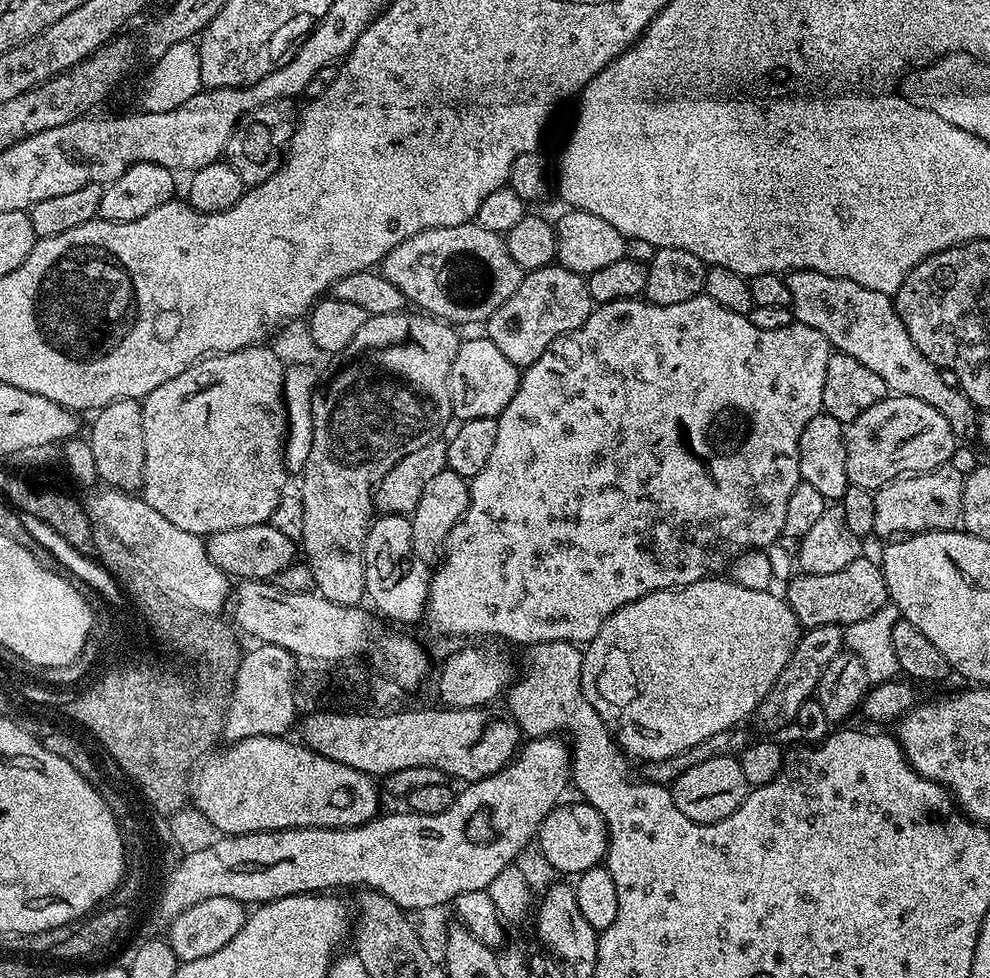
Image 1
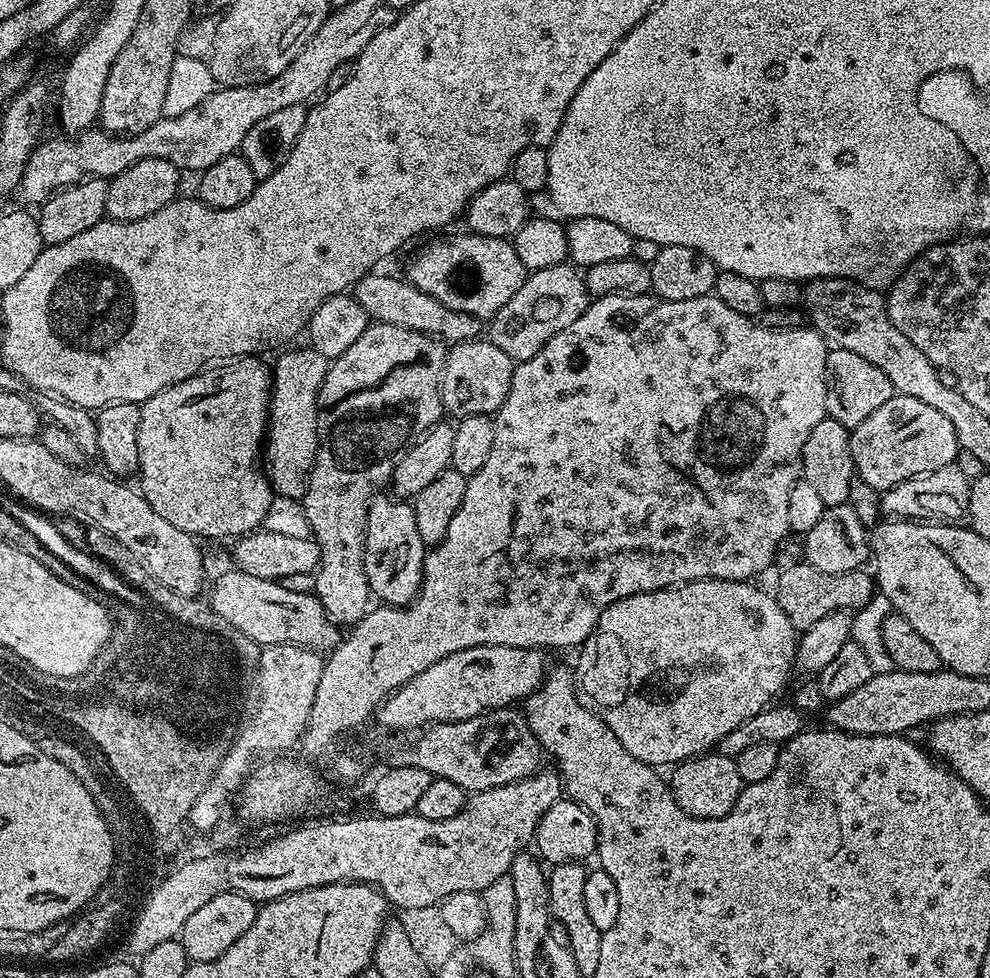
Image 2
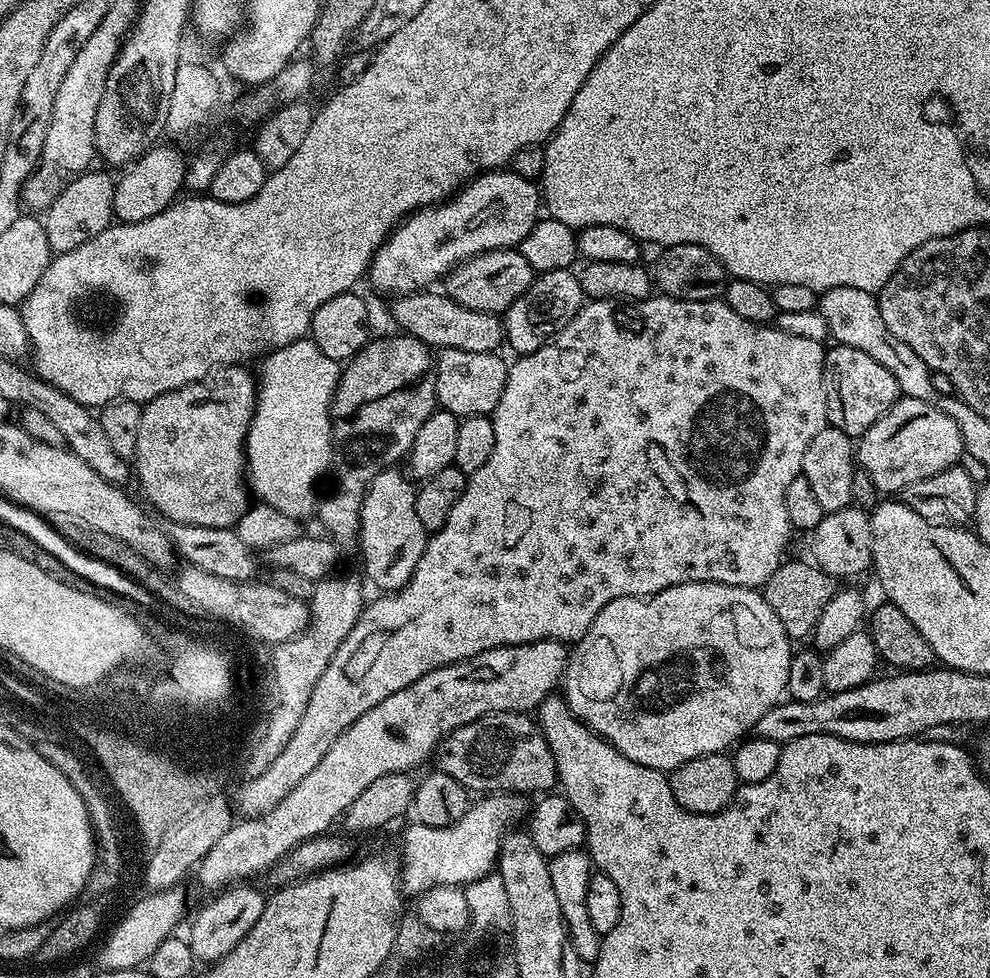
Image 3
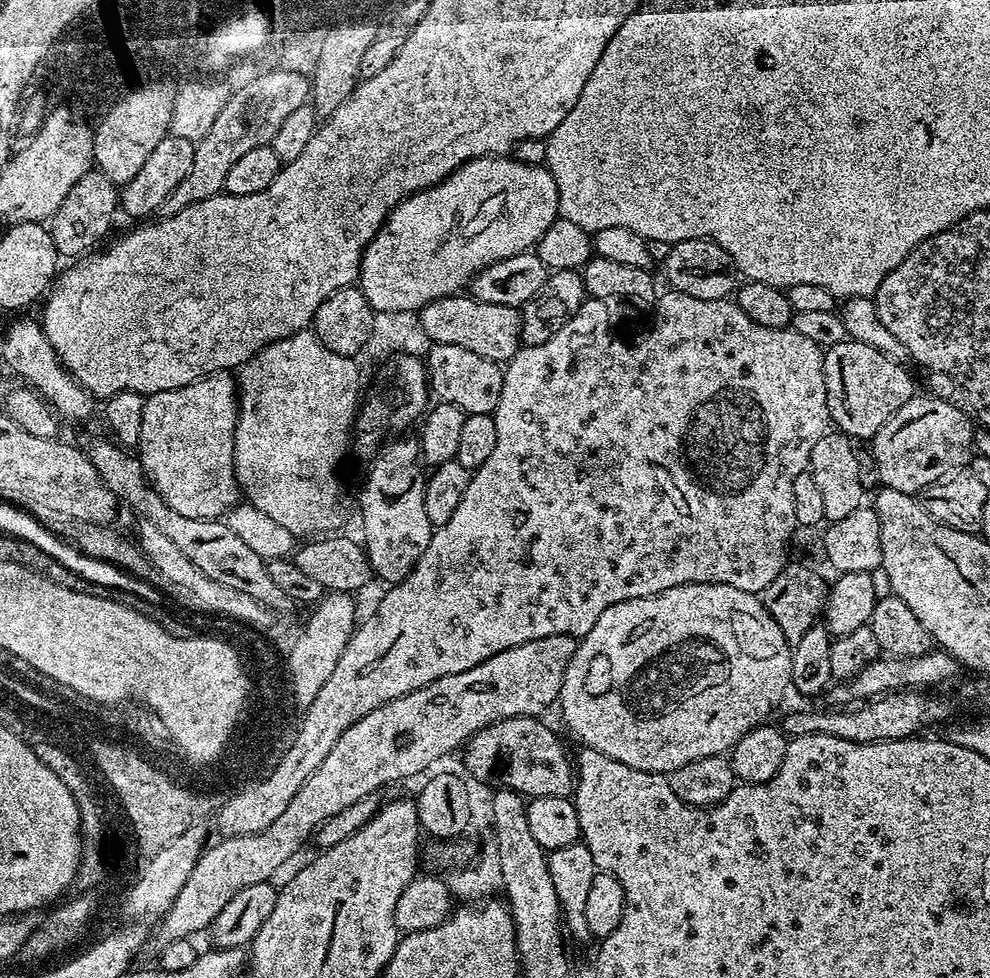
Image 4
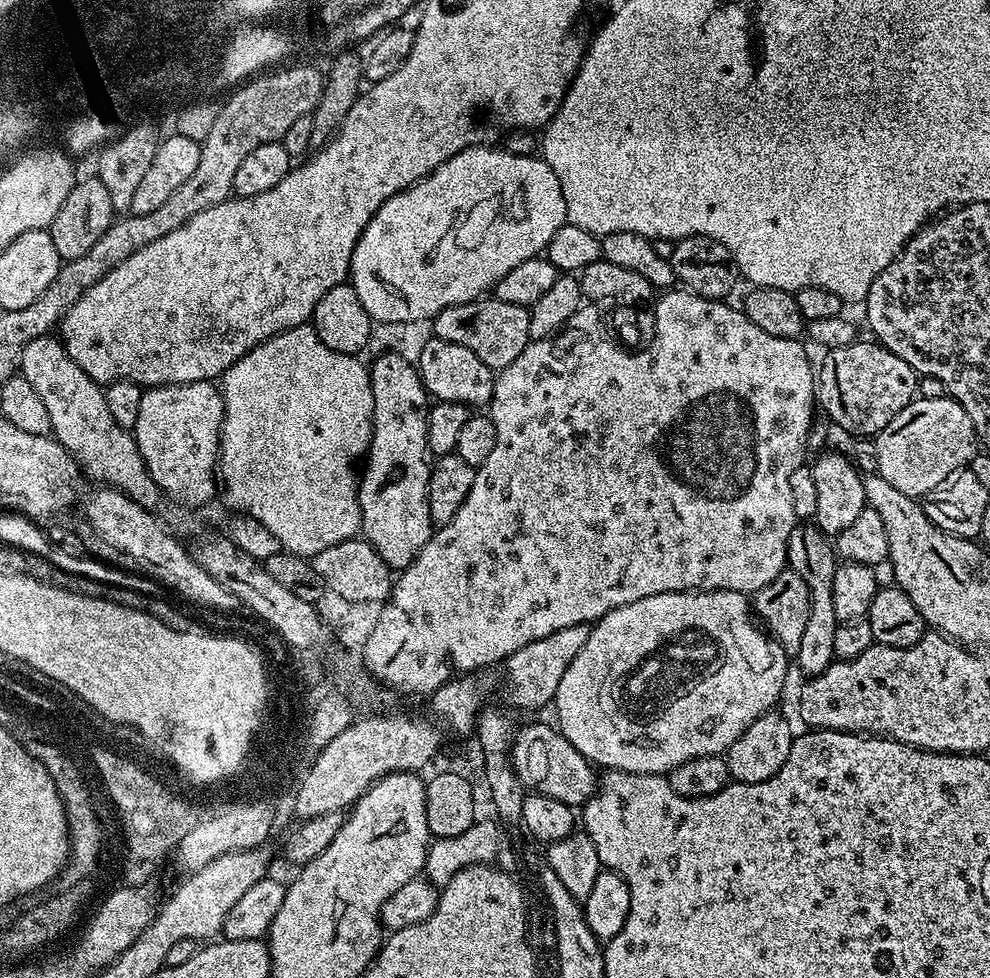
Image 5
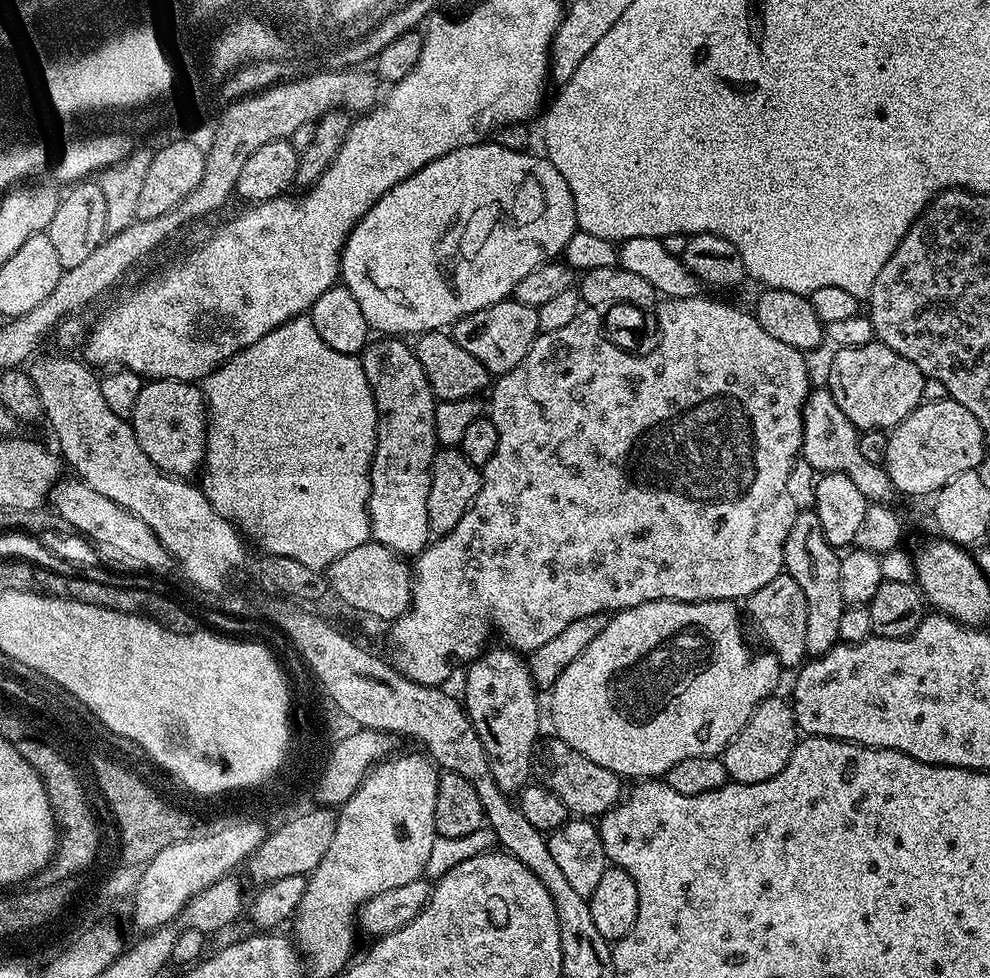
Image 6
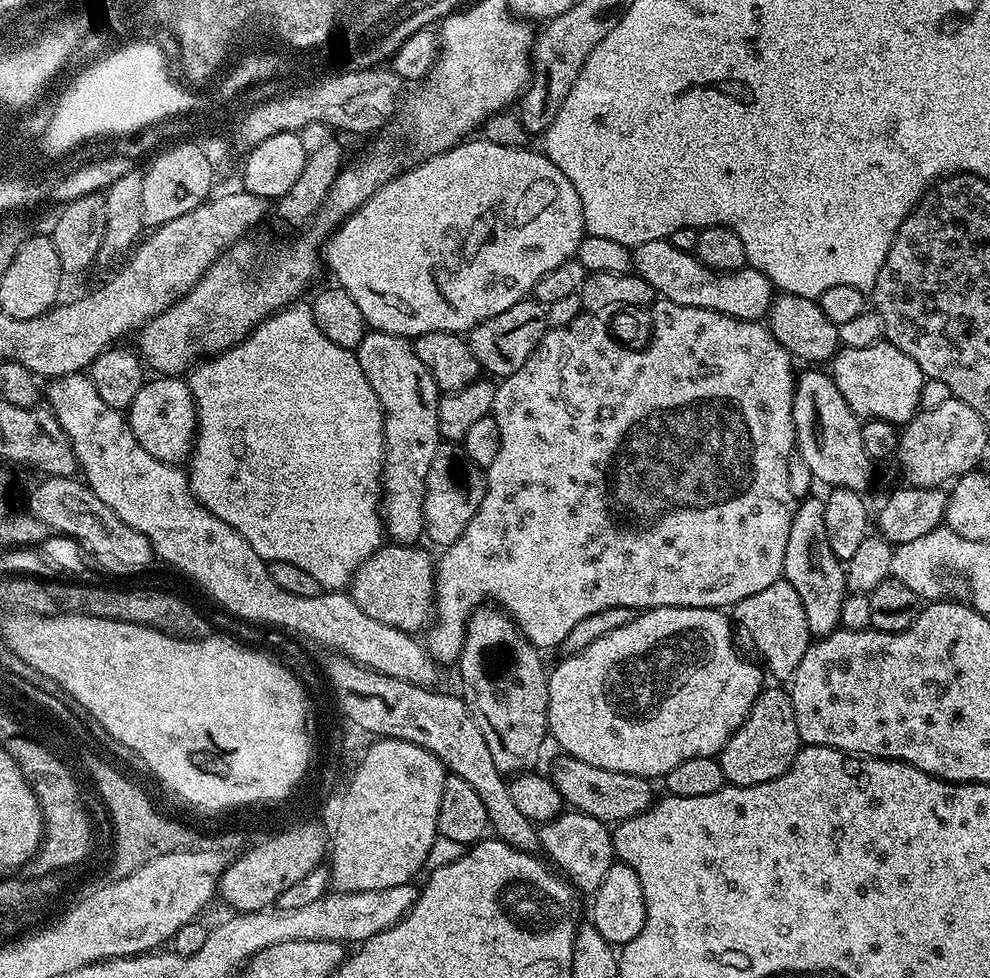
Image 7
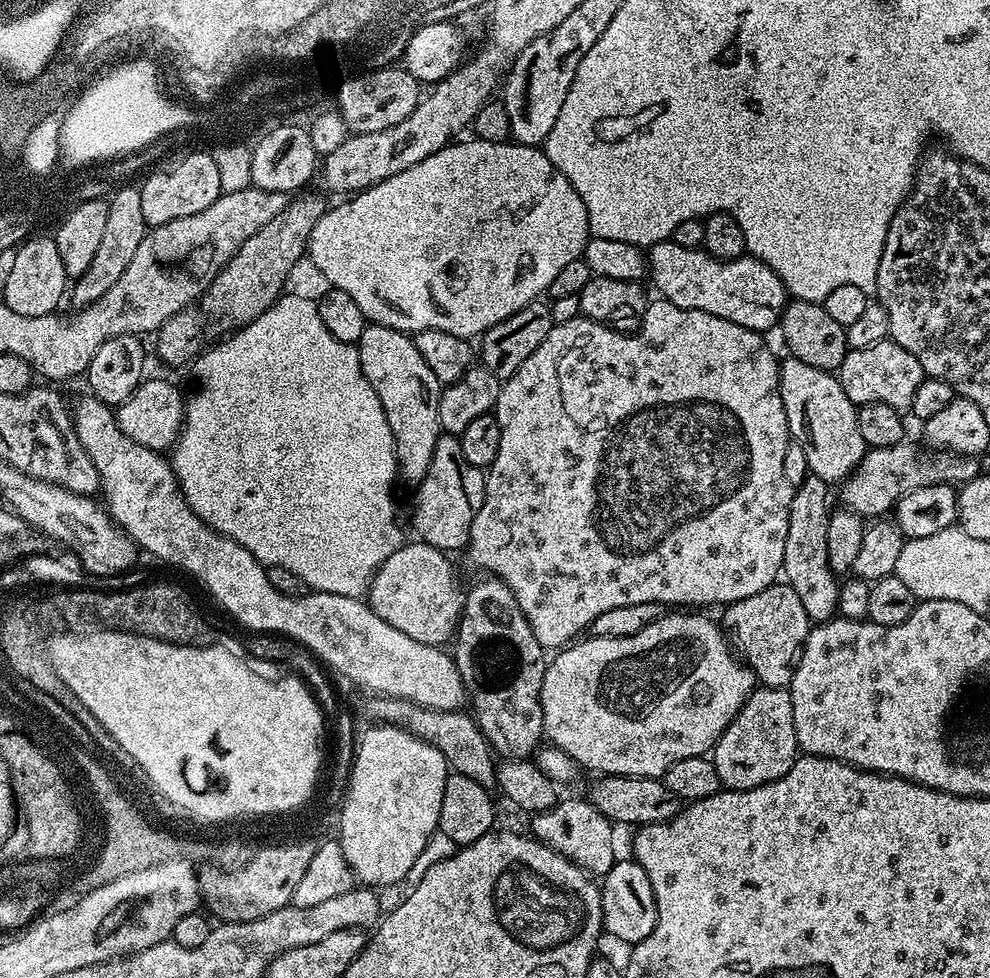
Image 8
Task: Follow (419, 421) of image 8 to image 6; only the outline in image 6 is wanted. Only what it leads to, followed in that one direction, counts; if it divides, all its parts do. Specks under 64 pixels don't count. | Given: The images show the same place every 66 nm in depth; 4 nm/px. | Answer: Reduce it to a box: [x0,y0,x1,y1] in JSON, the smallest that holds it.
[359,338,438,558]

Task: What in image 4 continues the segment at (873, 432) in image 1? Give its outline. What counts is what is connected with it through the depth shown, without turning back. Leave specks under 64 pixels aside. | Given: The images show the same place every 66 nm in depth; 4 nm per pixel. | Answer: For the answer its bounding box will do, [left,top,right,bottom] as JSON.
[870,394,974,494]

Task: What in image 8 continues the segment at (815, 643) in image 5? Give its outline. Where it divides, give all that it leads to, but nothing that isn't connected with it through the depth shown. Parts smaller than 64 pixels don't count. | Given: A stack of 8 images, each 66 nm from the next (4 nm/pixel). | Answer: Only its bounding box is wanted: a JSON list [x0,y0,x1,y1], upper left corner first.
[782,474,840,622]

